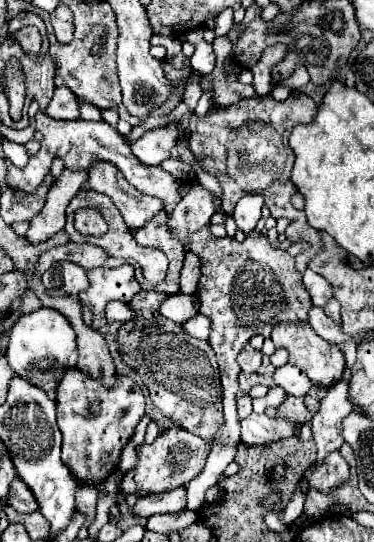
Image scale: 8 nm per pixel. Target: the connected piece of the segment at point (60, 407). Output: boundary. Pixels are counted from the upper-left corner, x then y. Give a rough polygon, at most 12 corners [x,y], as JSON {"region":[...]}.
{"region":[[80,368],[56,388],[62,462],[96,486],[144,416],[130,376]]}

